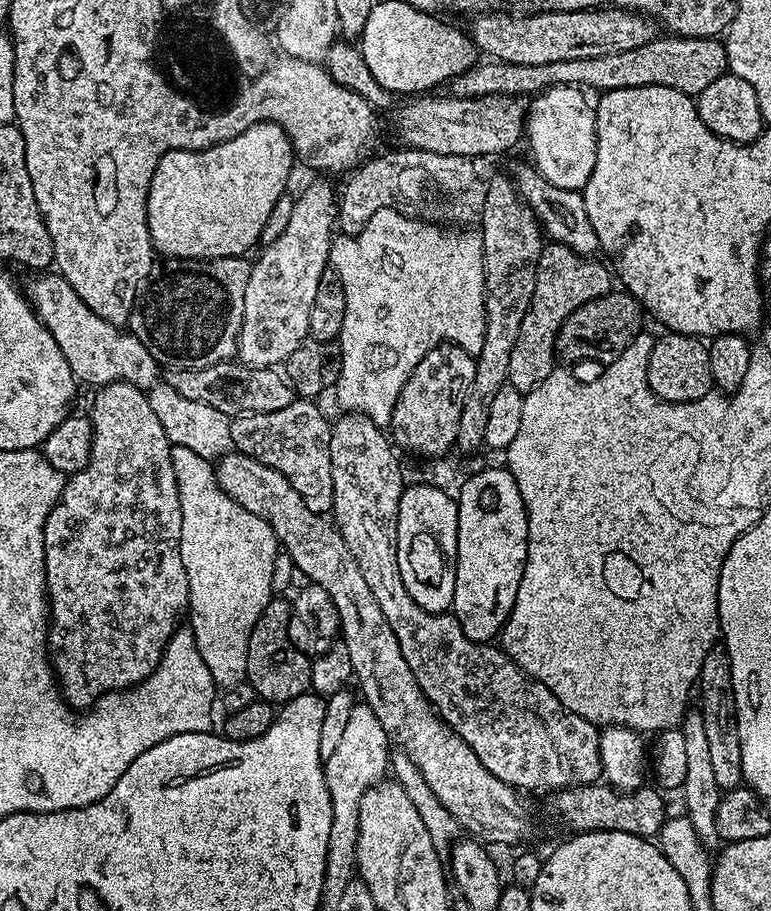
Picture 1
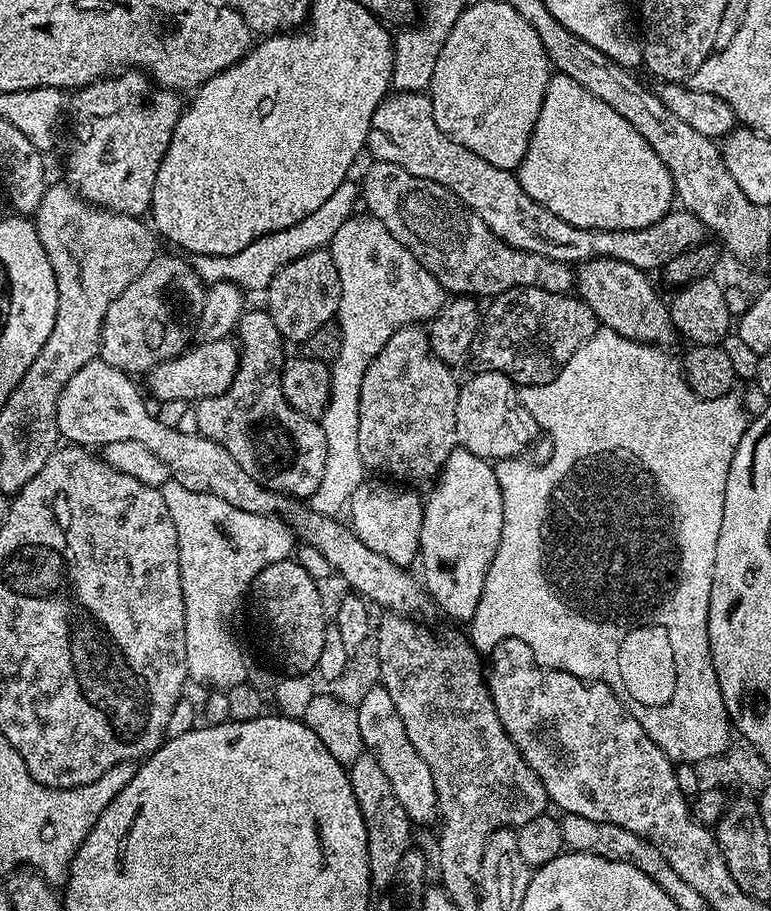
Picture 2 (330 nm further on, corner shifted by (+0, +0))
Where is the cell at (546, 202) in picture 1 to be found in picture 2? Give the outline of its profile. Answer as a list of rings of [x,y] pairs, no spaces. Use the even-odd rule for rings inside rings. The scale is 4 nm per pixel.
[[[608,254],[603,258],[583,261],[575,269],[574,288],[580,299],[588,303],[590,310],[594,310],[597,321],[603,327],[612,328],[631,340],[668,346],[674,337],[672,313],[665,301],[663,304],[656,300],[656,292],[644,276],[647,275],[641,269],[630,266],[630,262],[620,262]]]

